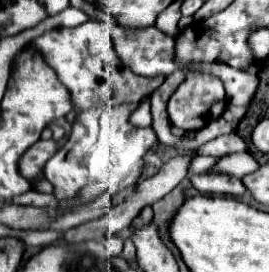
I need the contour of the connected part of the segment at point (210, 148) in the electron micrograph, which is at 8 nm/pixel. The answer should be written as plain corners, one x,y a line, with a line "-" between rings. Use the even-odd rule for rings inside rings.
229,133
229,135
221,135
221,137
215,137
211,141
207,141
205,145
201,145
197,149
199,155
213,155
213,157
221,157
225,153
233,153
233,151
245,151
245,141
235,135
235,133

